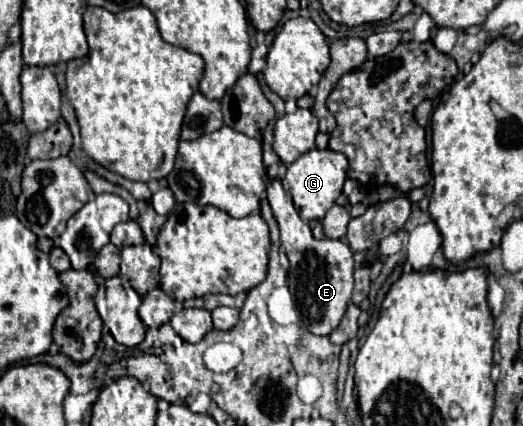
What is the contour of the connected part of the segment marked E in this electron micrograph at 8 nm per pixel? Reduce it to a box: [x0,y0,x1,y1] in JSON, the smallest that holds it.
[267,180,353,336]

